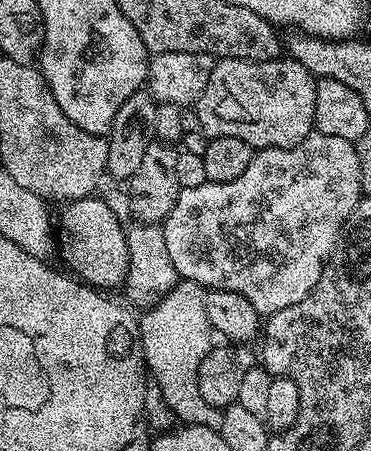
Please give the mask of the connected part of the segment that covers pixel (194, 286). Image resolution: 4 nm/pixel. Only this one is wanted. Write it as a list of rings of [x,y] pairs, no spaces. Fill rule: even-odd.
[[[178,280],[157,304],[146,310],[139,319],[141,352],[145,358],[148,378],[157,386],[161,399],[181,418],[182,424],[220,428],[222,408],[212,407],[199,393],[199,365],[214,346],[215,335],[207,317],[206,288],[197,282]]]

